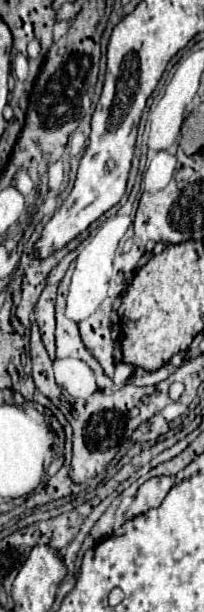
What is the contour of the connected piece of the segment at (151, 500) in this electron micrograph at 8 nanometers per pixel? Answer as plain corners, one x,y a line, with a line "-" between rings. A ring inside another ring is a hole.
155,476
151,480
147,480
135,494
135,500
133,500
133,506
127,510
127,518
133,518
133,516
139,516
143,512
147,512
149,508
157,508
163,498
167,496
167,492
173,488
175,480
173,476

